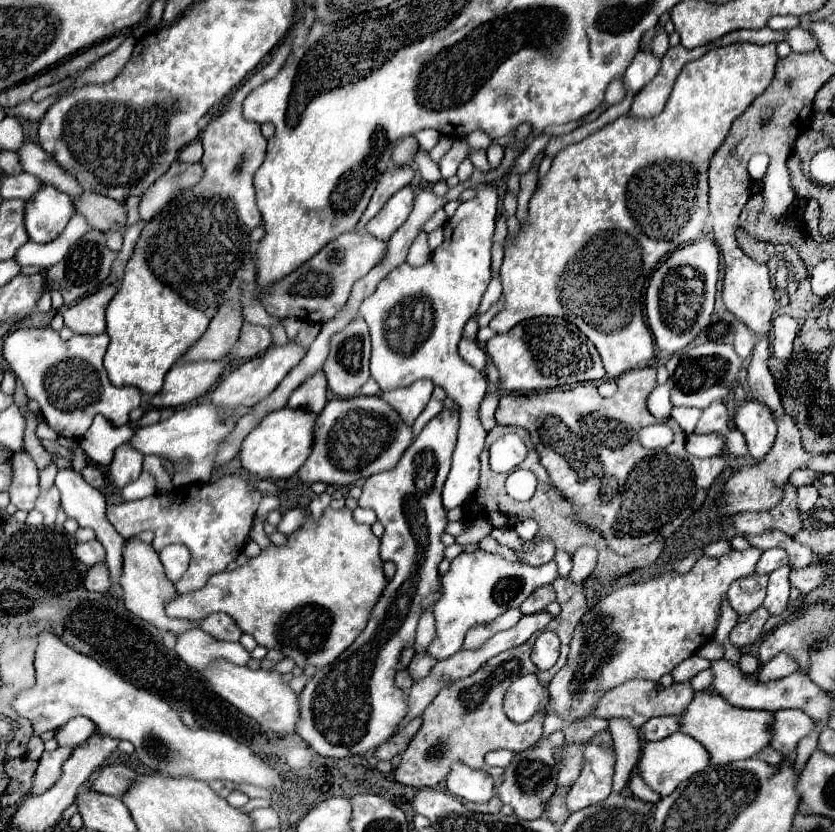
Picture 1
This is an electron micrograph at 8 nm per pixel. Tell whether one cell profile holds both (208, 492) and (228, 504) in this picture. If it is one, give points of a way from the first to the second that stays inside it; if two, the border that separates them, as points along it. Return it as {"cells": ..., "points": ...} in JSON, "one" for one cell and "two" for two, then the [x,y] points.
{"cells":"one","points":[[219,503]]}

